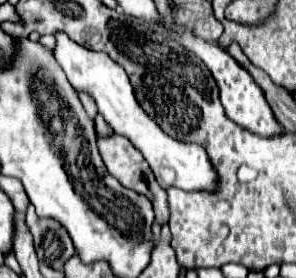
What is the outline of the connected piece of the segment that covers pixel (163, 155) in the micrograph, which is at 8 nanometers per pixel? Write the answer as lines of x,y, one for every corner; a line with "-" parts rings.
54,32
54,38
56,38
54,58
62,66
70,84
78,92
86,92
94,98
98,114
104,116
104,120
114,128
114,132
130,138
130,142
148,160
162,188
170,188
170,186
180,190
214,190
216,188
216,174
208,160
206,150
198,144
186,144
166,136
160,130
160,126
152,118
148,118
146,112
136,102
124,68
120,68
106,52
94,52
94,50
82,48
80,44
64,36
64,32

